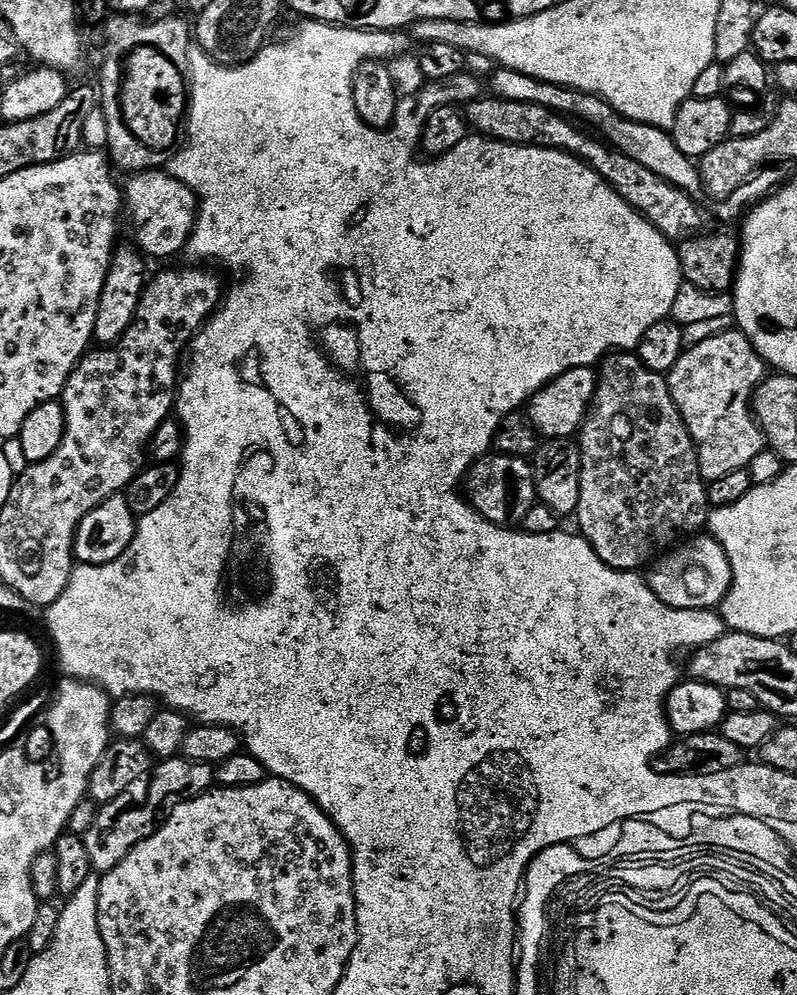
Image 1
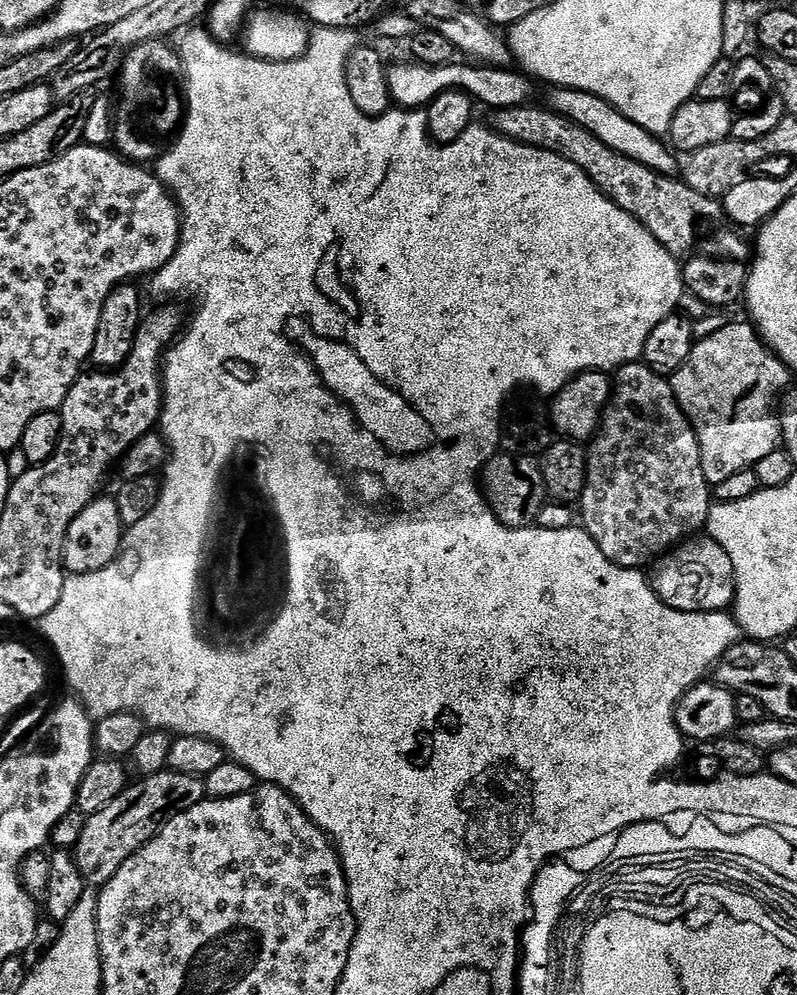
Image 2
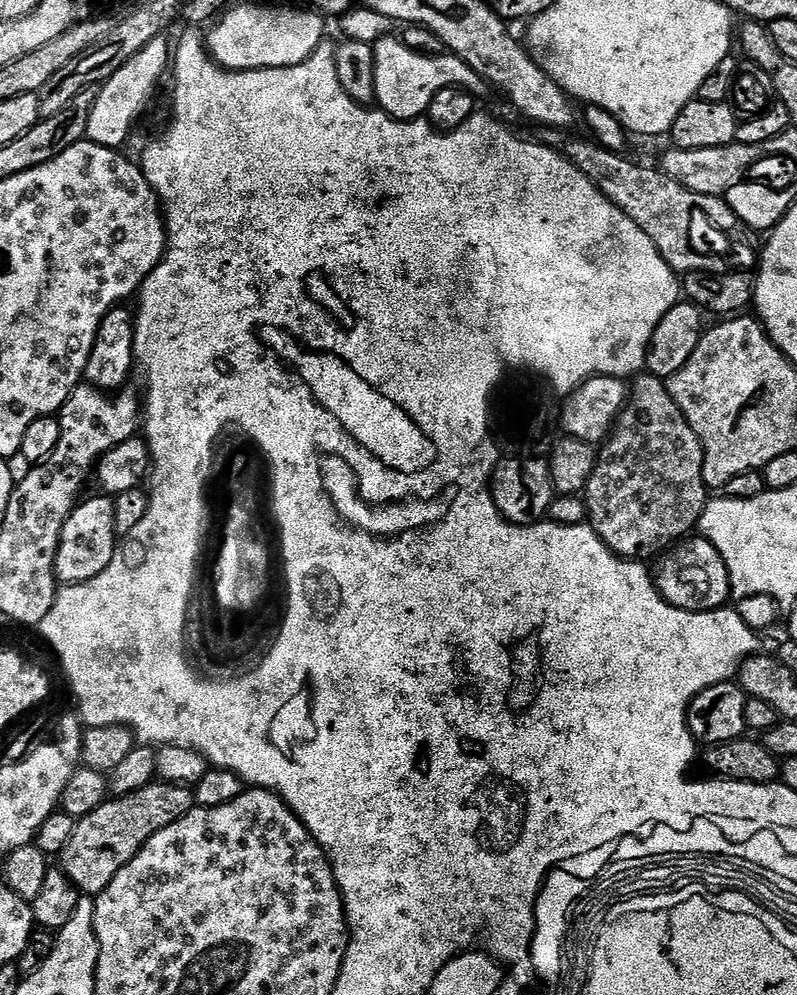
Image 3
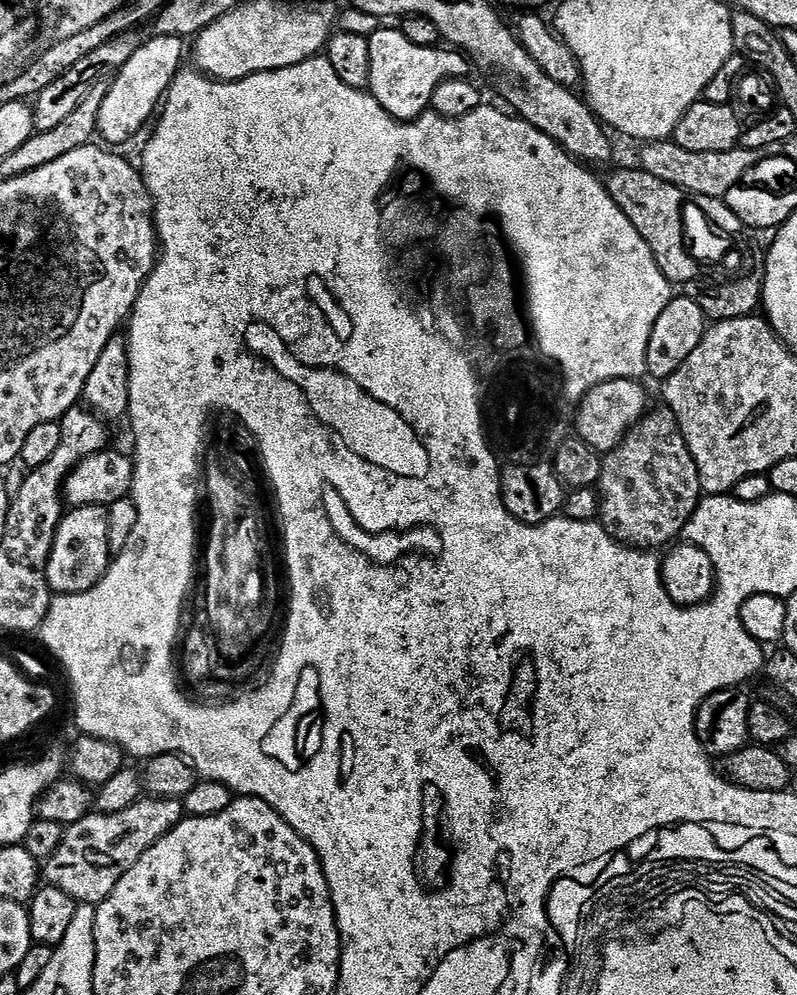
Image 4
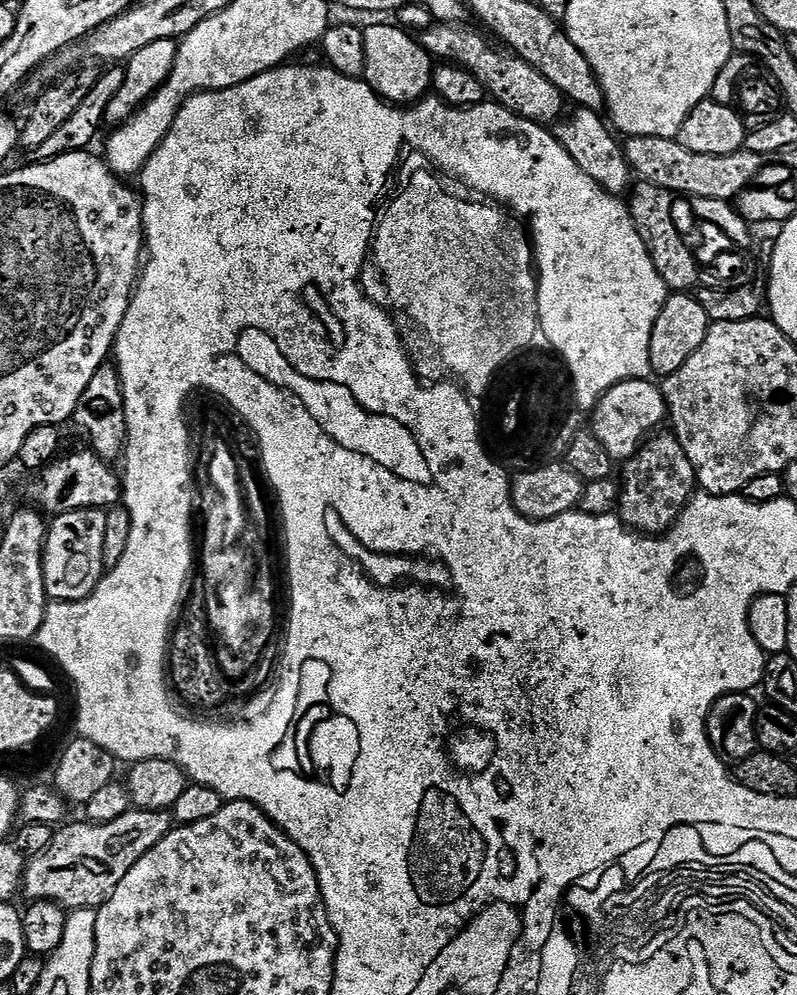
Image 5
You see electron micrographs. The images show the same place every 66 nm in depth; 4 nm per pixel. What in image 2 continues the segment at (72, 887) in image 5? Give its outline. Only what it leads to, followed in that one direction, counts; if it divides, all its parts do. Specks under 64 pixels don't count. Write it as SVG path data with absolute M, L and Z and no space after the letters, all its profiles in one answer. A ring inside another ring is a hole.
M165 770L143 777L142 783L144 785L133 783L125 788L121 796L114 798L114 802L106 806L106 810L98 810L98 814L88 817L86 830L82 830L82 838L78 838L74 855L78 870L82 870L89 885L102 886L110 882L110 878L118 874L120 867L141 846L156 837L165 822L190 810L190 806L198 806L198 802L206 798L203 779L185 772Z

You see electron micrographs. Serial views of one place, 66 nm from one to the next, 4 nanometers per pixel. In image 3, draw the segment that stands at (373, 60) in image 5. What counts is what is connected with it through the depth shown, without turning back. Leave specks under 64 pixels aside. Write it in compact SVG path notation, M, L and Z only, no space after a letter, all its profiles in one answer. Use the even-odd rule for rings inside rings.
M386 36L377 41L375 50L375 103L381 111L396 120L415 120L423 117L438 91L446 88L464 88L477 98L483 98L490 92L486 80L466 62L452 53L445 52L441 56L420 55L410 50L396 36Z

